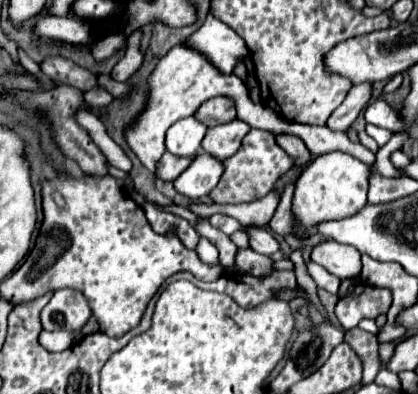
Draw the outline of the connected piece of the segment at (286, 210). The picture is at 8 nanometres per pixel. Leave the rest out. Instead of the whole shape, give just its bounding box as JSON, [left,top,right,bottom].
[268,181,296,237]

